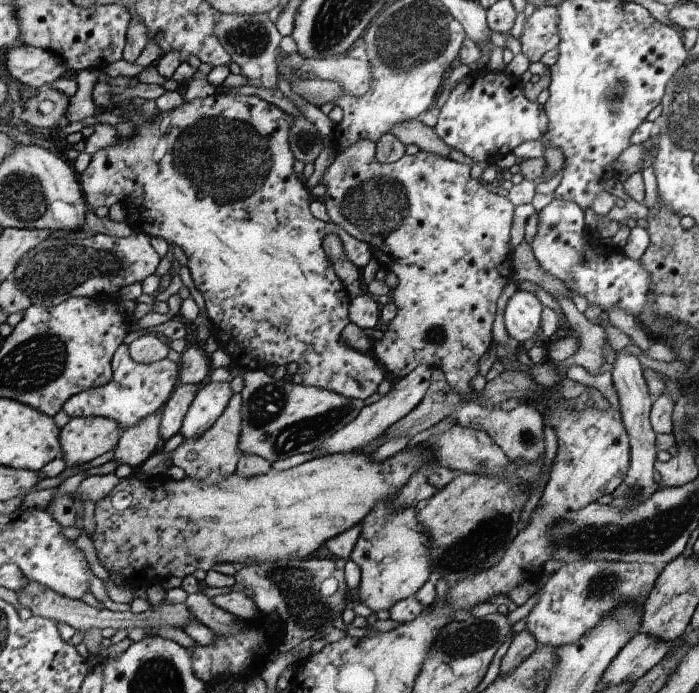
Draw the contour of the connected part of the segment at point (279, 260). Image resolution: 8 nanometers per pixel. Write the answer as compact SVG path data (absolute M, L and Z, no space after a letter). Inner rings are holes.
M216 92L210 96L191 98L185 95L184 102L179 107L171 111L160 111L157 117L146 120L141 115L140 108L132 107L124 114L127 121L131 121L135 130L132 135L127 138L120 138L114 146L110 148L102 148L98 152L92 154L88 168L80 175L83 181L83 190L86 193L90 208L97 209L100 206L110 208L114 204L121 204L122 208L128 214L127 222L136 233L144 233L148 236L156 236L166 240L169 244L180 246L187 257L187 261L183 263L190 271L192 280L196 288L201 291L205 300L206 313L211 322L211 334L218 341L219 348L225 350L232 360L232 365L238 369L265 369L267 366L282 366L282 364L295 363L295 373L290 377L295 384L304 384L304 386L318 386L324 390L332 390L339 393L340 396L349 399L358 398L366 400L370 398L380 382L384 380L384 370L378 366L378 362L368 356L362 354L354 348L350 348L344 340L342 340L342 330L346 328L348 320L348 302L350 296L342 290L344 288L343 281L340 280L336 273L335 266L326 252L325 240L327 236L336 234L344 246L344 252L348 256L348 260L355 266L362 269L372 259L372 249L366 242L352 238L351 233L340 228L340 225L332 224L332 222L322 222L314 218L310 214L310 192L308 188L298 180L298 176L294 174L294 150L290 150L291 145L291 126L294 122L292 115L282 112L278 106L265 101L258 95L236 95L224 94Z

